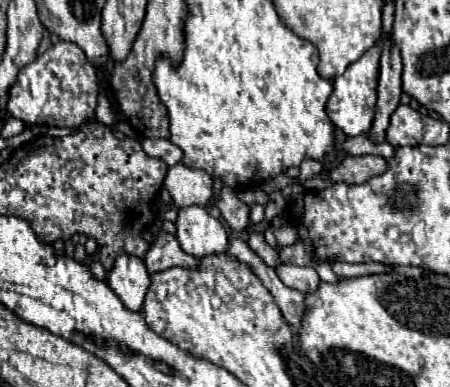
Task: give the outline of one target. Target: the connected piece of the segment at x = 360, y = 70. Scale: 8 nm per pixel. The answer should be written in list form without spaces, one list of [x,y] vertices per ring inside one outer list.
[[[382,41],[370,47],[358,61],[354,61],[344,75],[334,79],[334,91],[326,103],[326,113],[330,121],[342,129],[348,137],[366,135],[370,131],[374,119],[374,105],[376,105],[376,85],[378,85],[378,71],[380,71],[380,57],[382,57]]]

